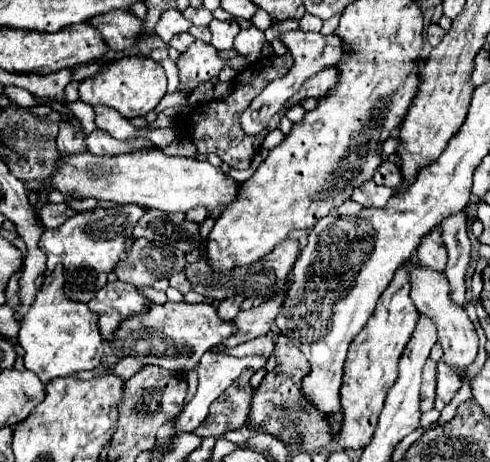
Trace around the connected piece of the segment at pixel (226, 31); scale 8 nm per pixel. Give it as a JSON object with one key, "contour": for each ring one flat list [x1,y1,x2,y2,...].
{"contour":[[213,20,213,22,209,24,209,30,211,30,211,34,213,34,211,44,213,44,217,50,229,50,229,48,233,48,233,38,239,34,241,28,239,28,237,20,225,20,225,22]]}

